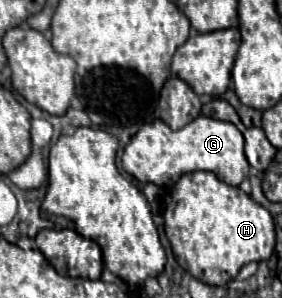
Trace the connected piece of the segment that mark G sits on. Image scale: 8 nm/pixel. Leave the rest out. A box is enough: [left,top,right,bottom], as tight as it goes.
[122,115,250,187]

